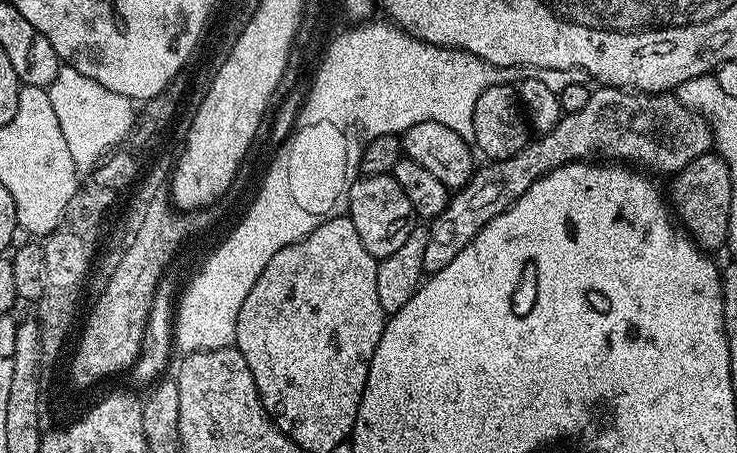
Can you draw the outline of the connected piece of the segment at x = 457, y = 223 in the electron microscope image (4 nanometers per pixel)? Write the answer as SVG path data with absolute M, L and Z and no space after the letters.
M600 86L592 91L586 106L582 110L574 110L561 115L560 123L548 132L541 132L535 138L529 139L528 145L518 154L505 160L494 160L485 163L485 168L477 167L468 184L464 188L455 189L454 195L449 199L446 210L442 214L431 217L426 231L426 254L424 255L425 273L431 274L442 270L442 266L450 266L450 262L489 224L498 214L507 212L513 204L538 182L550 170L558 170L567 164L577 162L619 162L625 166L635 166L649 173L668 172L675 174L690 166L702 154L713 151L714 137L712 127L699 112L691 112L686 105L674 94L666 92L633 92L626 88Z

